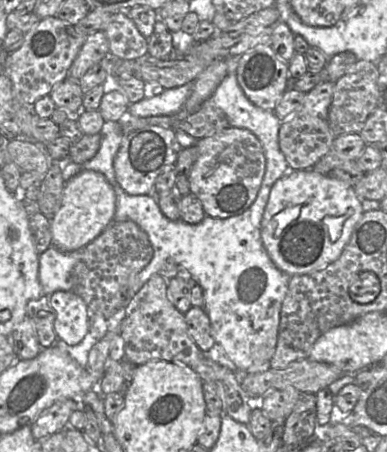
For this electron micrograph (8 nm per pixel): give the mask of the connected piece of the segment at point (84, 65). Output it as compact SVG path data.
M104 31L88 35L68 70L67 78L79 82L88 69L108 56L108 52L109 44Z

